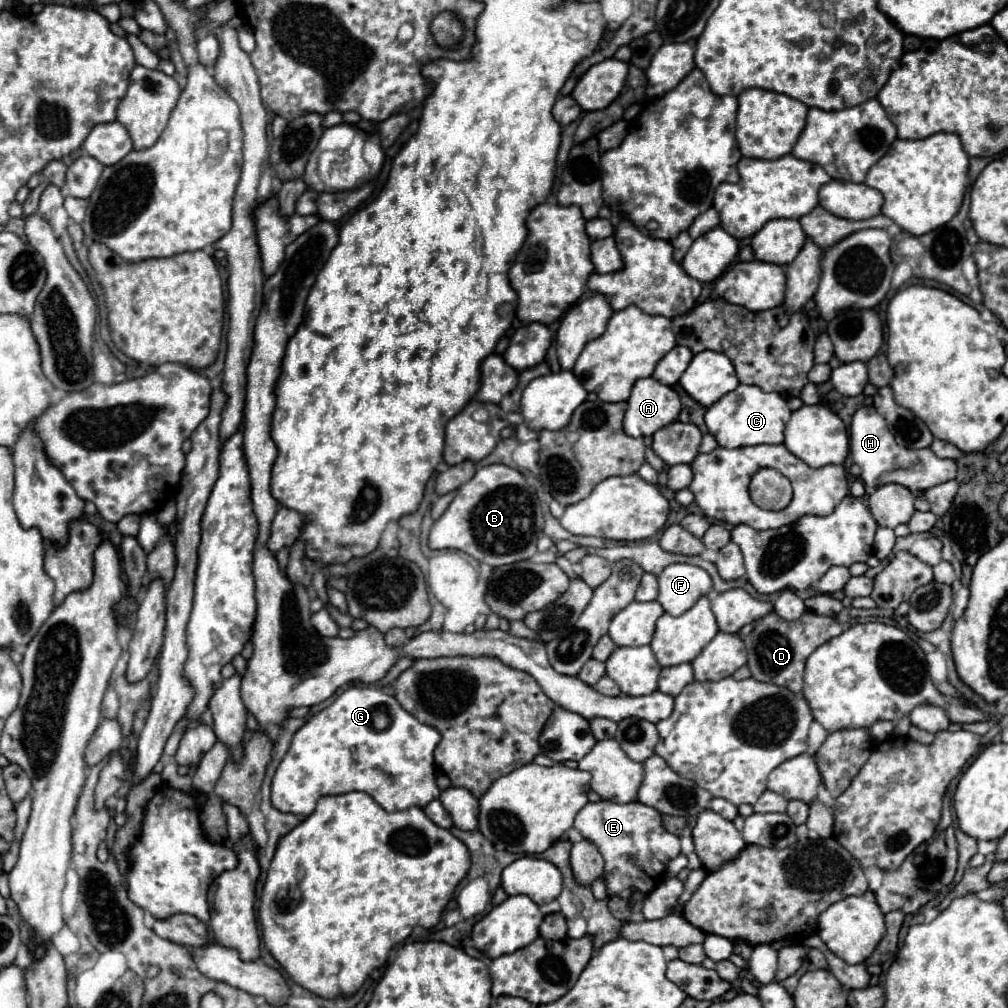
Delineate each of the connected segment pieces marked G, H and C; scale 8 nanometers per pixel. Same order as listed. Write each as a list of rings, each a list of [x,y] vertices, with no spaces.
[[[370,685],[350,687],[332,705],[310,717],[292,737],[292,745],[272,779],[272,805],[282,813],[308,817],[316,809],[320,797],[364,791],[388,813],[412,805],[426,807],[430,801],[440,797],[434,765],[434,749],[438,741],[440,733],[402,709],[392,695]]]
[[[860,407],[850,425],[850,457],[856,465],[860,465],[862,475],[860,481],[868,489],[878,489],[886,483],[898,483],[908,487],[914,495],[924,493],[926,489],[956,479],[956,461],[952,459],[940,459],[930,449],[912,451],[906,447],[900,447],[894,441],[894,435],[890,433],[886,419],[874,411],[874,407]]]
[[[738,385],[734,391],[724,395],[704,415],[704,423],[724,449],[748,447],[748,445],[778,445],[784,441],[784,427],[790,421],[792,411],[780,393],[766,393],[754,385]]]

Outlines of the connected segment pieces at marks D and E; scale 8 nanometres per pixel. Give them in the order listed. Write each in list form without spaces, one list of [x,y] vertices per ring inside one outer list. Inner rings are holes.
[[[774,611],[758,621],[754,631],[744,637],[748,651],[748,667],[756,681],[766,681],[782,685],[792,693],[800,693],[804,685],[804,665],[806,659],[826,641],[842,633],[840,623],[834,617],[822,617],[806,611],[798,621],[784,621]]]
[[[598,801],[588,803],[574,821],[574,829],[588,841],[598,845],[598,851],[604,857],[604,881],[610,897],[632,899],[634,893],[648,895],[664,879],[666,865],[680,855],[680,839],[664,829],[662,815],[638,801],[632,803],[614,803]]]

